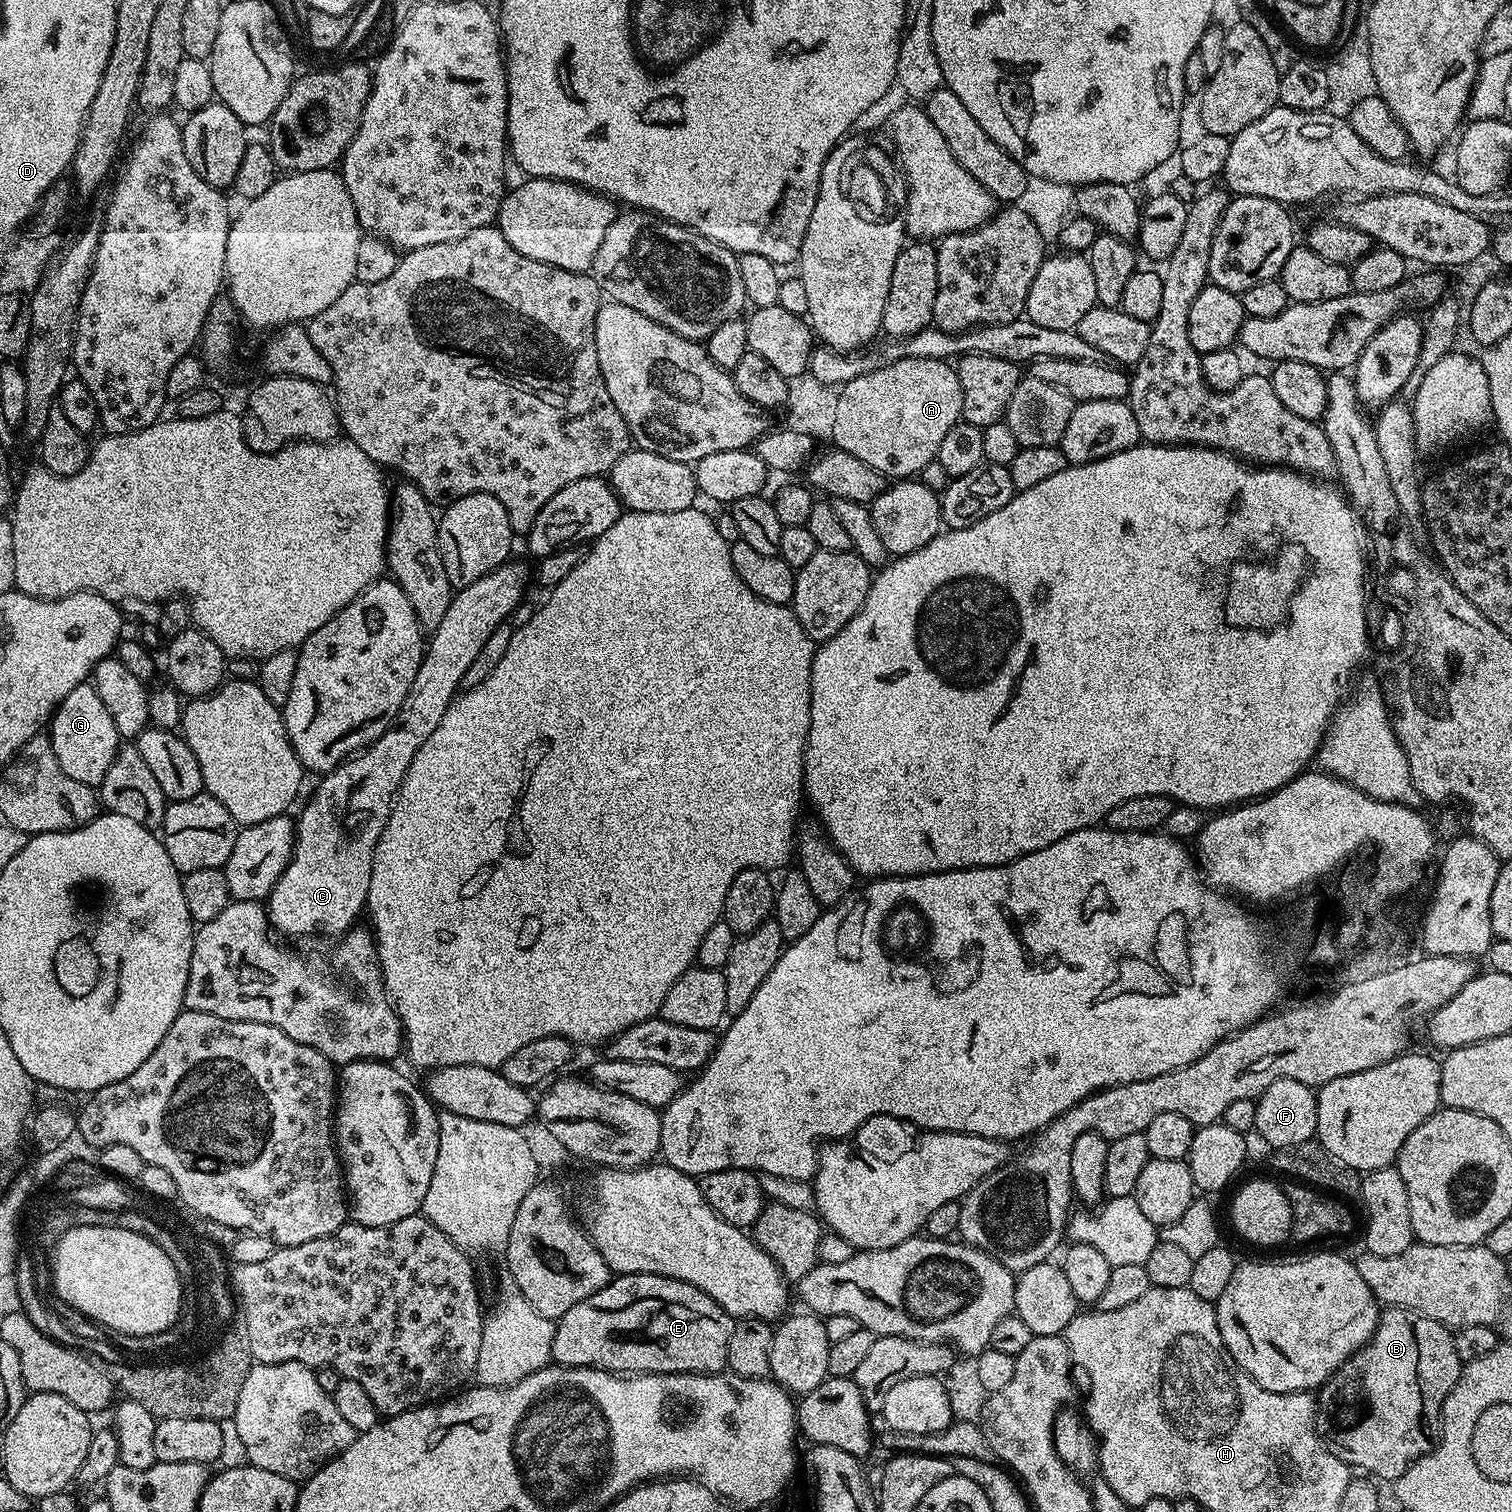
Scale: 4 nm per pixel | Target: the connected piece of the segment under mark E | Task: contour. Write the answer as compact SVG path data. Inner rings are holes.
M639 1272L609 1279L608 1285L598 1290L598 1294L590 1294L590 1298L578 1302L578 1306L570 1306L555 1323L551 1359L567 1368L601 1368L617 1374L693 1372L702 1376L727 1369L734 1320L702 1290L681 1280Z

